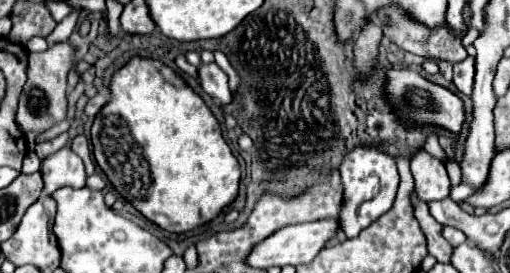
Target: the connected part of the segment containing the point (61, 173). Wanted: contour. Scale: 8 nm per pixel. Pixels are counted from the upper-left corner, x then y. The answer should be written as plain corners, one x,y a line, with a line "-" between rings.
63,147
55,155
47,157
41,163
41,175
43,175
43,193
53,195
61,187
79,189
85,187
85,169
83,161
69,149

